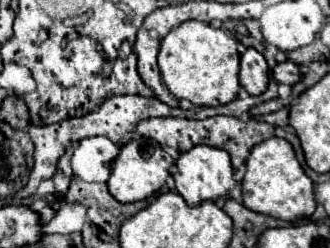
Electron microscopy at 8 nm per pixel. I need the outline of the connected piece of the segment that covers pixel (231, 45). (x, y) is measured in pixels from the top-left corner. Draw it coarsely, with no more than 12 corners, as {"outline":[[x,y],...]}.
{"outline":[[200,21],[164,37],[170,93],[198,107],[240,91],[236,37]]}

